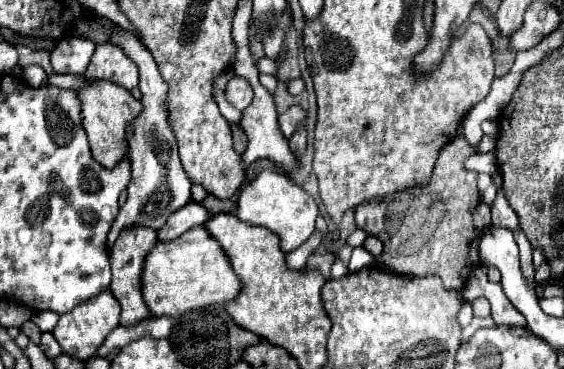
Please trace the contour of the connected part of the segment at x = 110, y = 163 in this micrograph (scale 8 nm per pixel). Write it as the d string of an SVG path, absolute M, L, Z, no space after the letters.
M84 79L84 87L72 91L80 101L82 125L90 141L92 157L104 167L114 167L122 159L122 153L126 149L126 123L140 113L140 101L136 101L128 89L106 81Z

